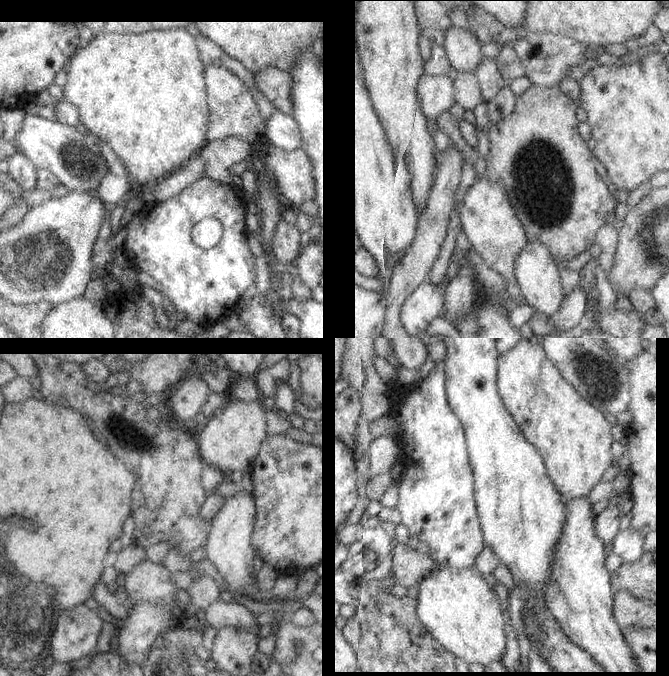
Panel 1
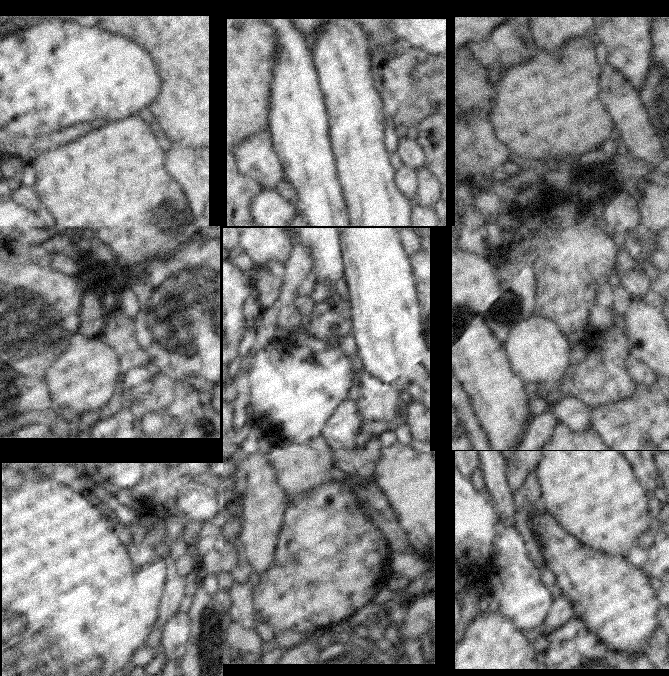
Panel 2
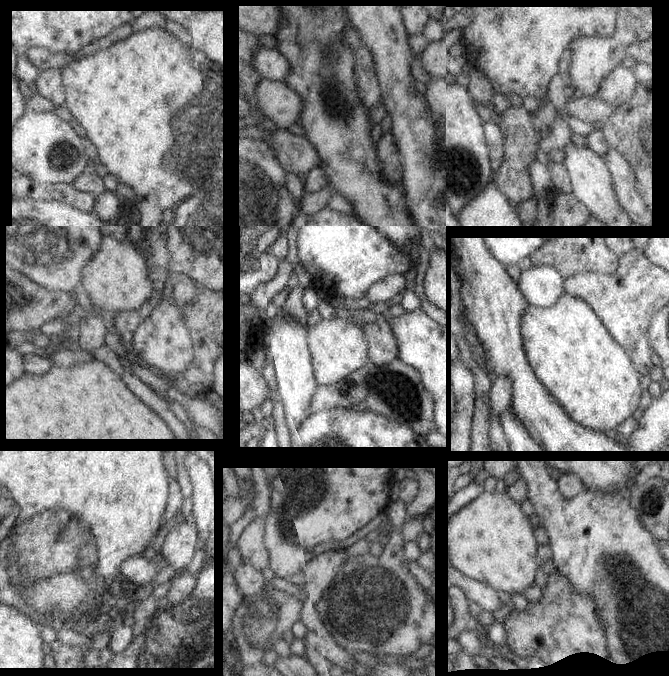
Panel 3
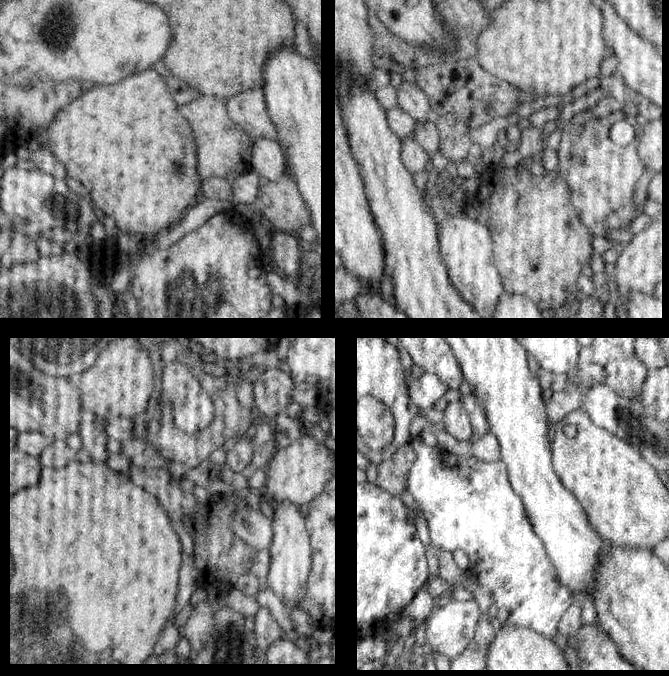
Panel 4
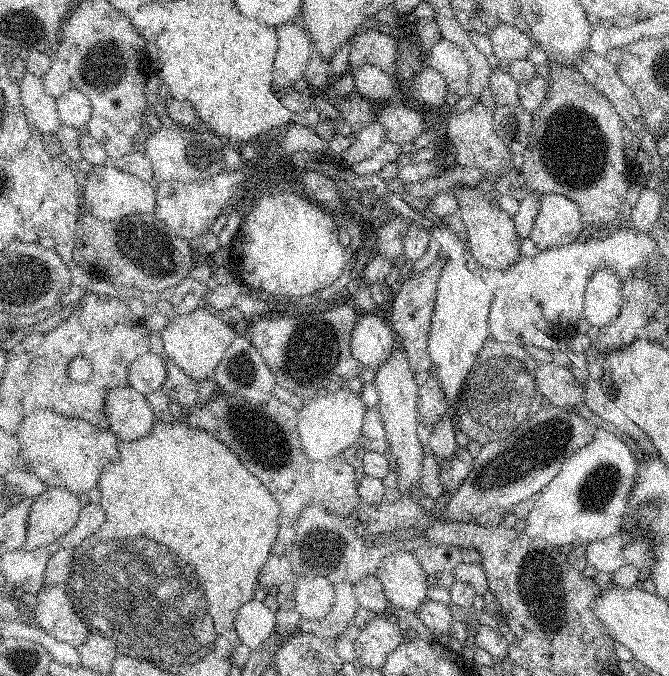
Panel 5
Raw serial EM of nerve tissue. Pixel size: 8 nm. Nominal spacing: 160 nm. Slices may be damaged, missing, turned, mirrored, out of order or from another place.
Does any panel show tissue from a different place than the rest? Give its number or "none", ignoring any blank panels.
none

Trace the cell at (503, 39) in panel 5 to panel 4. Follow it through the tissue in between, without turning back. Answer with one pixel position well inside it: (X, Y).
(409, 97)

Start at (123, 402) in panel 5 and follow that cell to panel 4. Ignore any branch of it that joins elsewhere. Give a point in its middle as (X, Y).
(16, 470)

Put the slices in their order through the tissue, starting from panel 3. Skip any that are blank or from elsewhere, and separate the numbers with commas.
3, 2, 4, 1, 5

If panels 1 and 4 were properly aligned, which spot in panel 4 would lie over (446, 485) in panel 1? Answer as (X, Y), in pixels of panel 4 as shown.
(519, 570)

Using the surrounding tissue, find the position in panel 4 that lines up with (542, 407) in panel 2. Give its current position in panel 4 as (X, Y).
(548, 389)

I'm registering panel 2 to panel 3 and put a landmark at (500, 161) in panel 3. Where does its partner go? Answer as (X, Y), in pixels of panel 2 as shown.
(543, 282)

